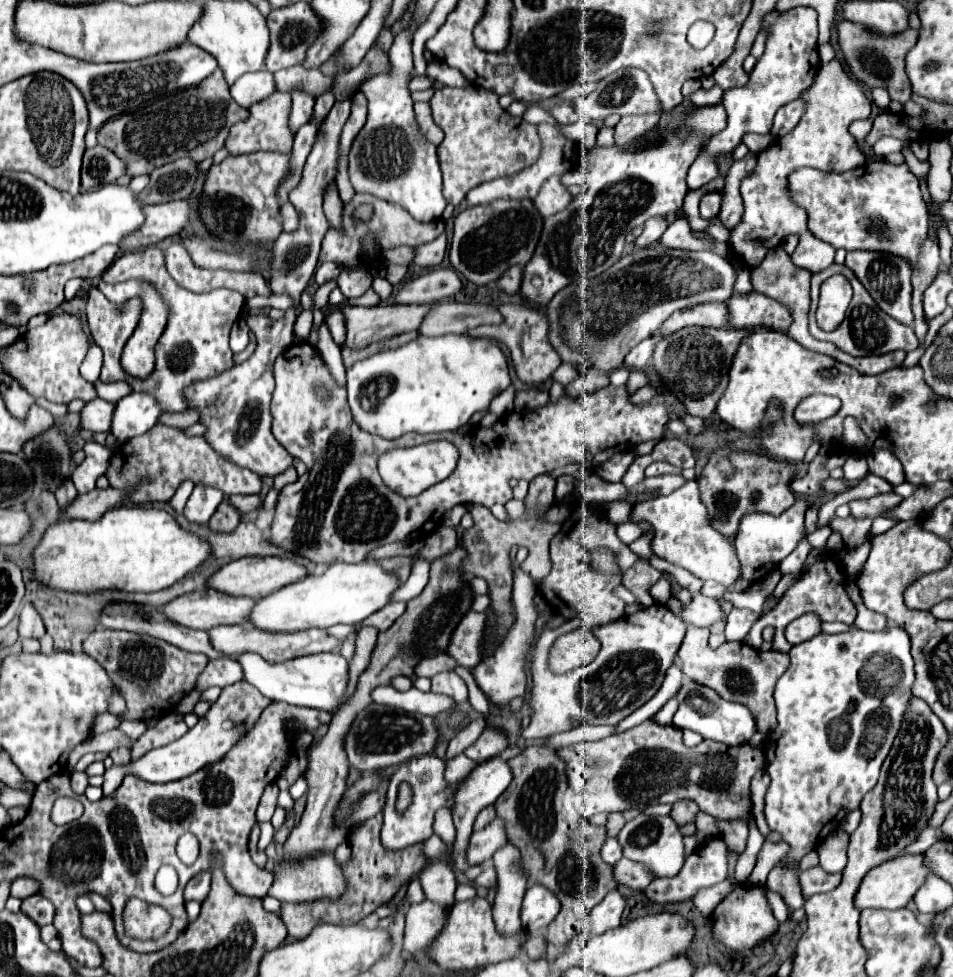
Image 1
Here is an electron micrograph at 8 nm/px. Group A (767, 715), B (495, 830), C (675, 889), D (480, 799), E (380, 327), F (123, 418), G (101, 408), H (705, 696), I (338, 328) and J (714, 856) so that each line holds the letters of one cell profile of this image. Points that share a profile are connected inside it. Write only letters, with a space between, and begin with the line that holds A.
A
B
C J
D
E
F
G
H
I

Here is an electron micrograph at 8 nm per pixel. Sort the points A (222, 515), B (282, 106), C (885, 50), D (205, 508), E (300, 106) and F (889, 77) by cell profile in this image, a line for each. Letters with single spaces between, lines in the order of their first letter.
A
B
C F
D
E

